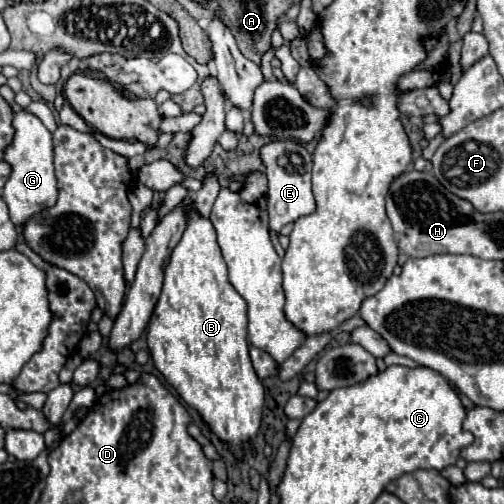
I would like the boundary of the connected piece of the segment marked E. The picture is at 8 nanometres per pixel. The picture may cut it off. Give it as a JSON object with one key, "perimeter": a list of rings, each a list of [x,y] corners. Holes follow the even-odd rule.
{"perimeter":[[[294,139],[284,141],[270,141],[260,147],[260,159],[266,167],[268,175],[268,213],[270,213],[270,229],[280,233],[286,223],[296,221],[302,215],[310,215],[314,211],[314,195],[310,187],[310,173],[312,173],[312,155],[304,149],[302,143]],[[286,155],[288,163],[280,165],[278,159]]]}

